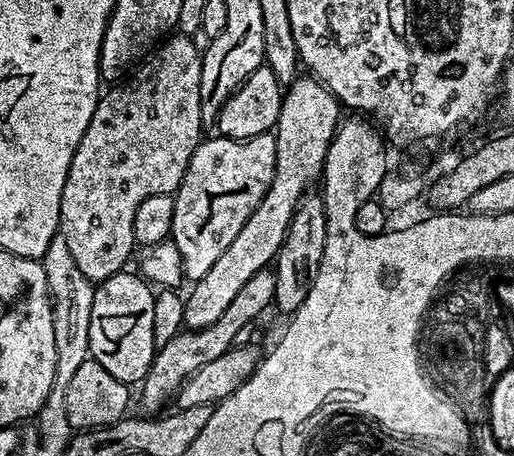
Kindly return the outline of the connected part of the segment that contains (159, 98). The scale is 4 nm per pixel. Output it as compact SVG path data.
M183 34L169 35L127 79L109 87L112 89L101 95L94 118L90 118L90 126L86 126L82 142L78 142L78 150L66 174L66 186L62 186L58 232L66 238L66 246L70 246L74 263L88 280L99 282L110 278L115 272L125 271L127 264L124 263L131 256L133 259L137 247L134 214L138 206L154 194L172 196L175 193L194 150L201 142L202 52L199 47L196 49L196 42L193 37Z

